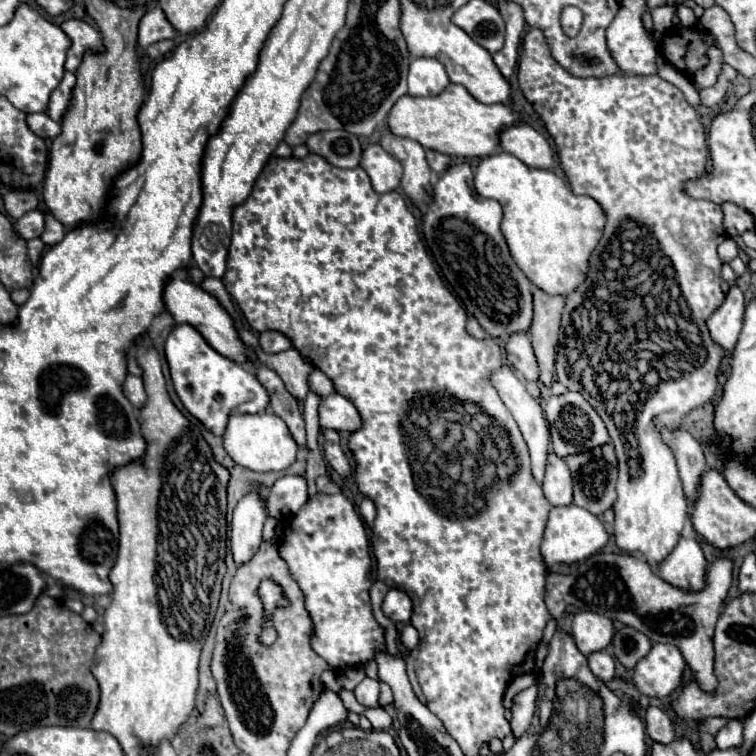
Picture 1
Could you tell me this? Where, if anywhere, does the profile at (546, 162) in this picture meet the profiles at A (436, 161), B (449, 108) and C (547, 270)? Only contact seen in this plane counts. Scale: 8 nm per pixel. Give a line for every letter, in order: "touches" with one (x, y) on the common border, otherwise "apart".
A: apart
B: touches (503, 128)
C: touches (523, 161)

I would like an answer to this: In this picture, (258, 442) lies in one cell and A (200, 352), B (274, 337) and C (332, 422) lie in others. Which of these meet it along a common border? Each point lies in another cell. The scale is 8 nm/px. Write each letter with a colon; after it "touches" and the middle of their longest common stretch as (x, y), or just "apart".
A: touches (241, 414)
B: apart
C: apart

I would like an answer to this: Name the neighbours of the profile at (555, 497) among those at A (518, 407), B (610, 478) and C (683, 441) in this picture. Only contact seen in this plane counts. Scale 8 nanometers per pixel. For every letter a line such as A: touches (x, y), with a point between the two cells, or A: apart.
A: touches (545, 466)
B: touches (571, 478)
C: apart

